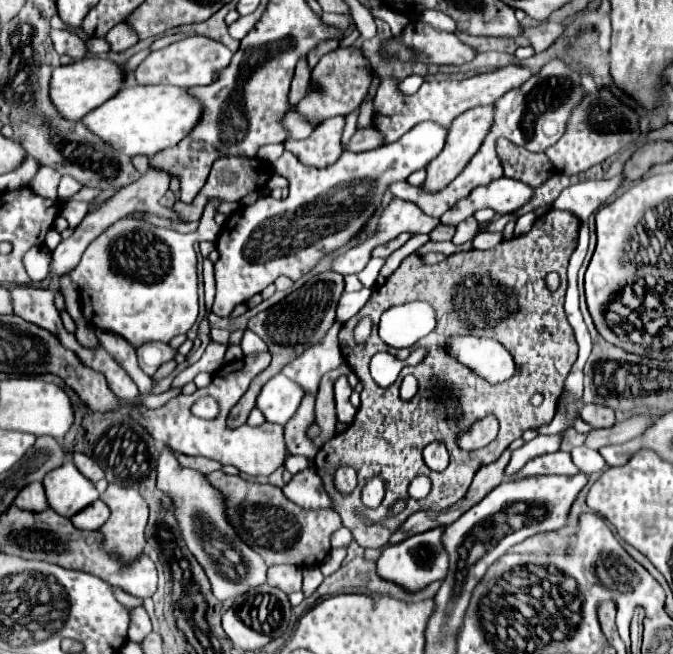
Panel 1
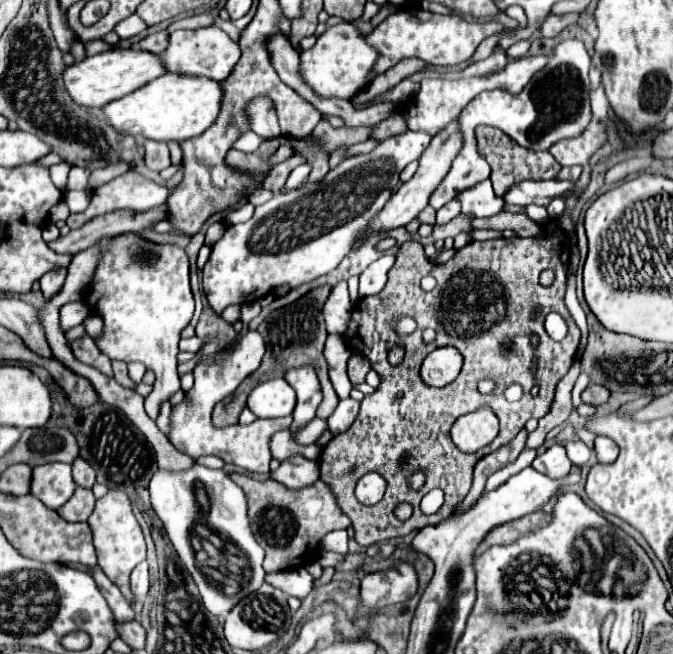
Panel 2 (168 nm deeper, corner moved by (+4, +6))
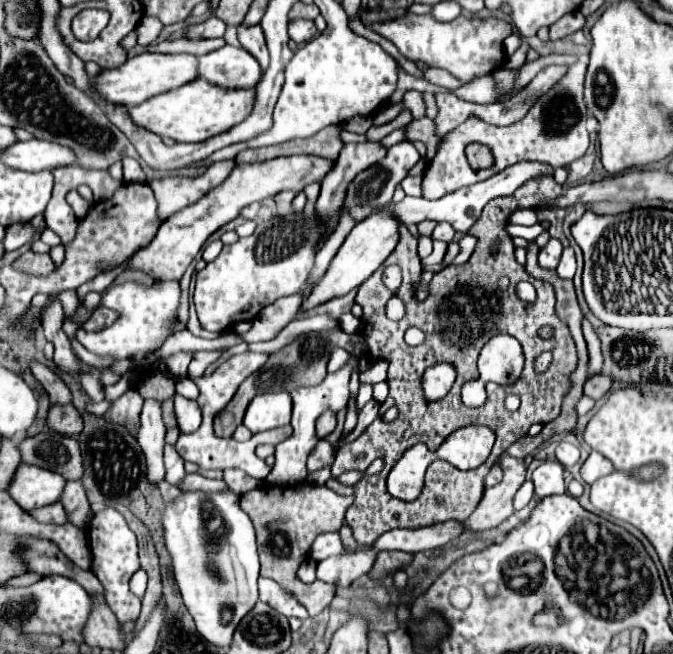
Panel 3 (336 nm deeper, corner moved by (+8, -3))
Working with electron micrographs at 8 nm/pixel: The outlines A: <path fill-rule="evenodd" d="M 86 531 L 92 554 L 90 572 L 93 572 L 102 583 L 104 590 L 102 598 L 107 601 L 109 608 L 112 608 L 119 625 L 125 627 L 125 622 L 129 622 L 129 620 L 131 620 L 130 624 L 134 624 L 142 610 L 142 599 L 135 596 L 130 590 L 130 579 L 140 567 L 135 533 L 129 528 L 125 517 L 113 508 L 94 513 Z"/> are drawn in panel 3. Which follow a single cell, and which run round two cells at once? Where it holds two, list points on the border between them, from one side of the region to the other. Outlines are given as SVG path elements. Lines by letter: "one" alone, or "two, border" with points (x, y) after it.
A: one

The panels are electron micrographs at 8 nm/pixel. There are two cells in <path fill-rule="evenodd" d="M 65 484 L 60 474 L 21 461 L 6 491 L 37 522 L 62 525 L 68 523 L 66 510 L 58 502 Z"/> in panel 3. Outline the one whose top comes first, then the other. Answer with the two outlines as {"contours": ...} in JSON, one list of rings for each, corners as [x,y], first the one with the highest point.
{"contours":[[[[21,461],[6,491],[22,510],[28,511],[58,502],[65,484],[60,474]]],[[[53,502],[53,504],[39,509],[28,510],[28,513],[37,522],[57,525],[68,523],[66,510],[63,508],[61,502]]]]}

